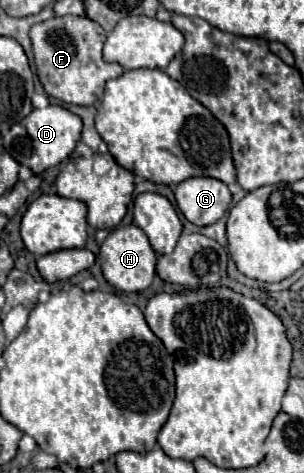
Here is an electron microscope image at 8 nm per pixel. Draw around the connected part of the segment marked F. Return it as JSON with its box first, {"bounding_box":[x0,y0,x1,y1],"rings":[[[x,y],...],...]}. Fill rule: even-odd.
{"bounding_box":[30,17,124,105],"rings":[[[54,17],[32,25],[30,29],[32,51],[38,79],[48,95],[70,105],[94,105],[96,97],[102,99],[104,85],[124,73],[118,63],[106,63],[102,59],[102,47],[106,41],[106,31],[88,17]]]}

